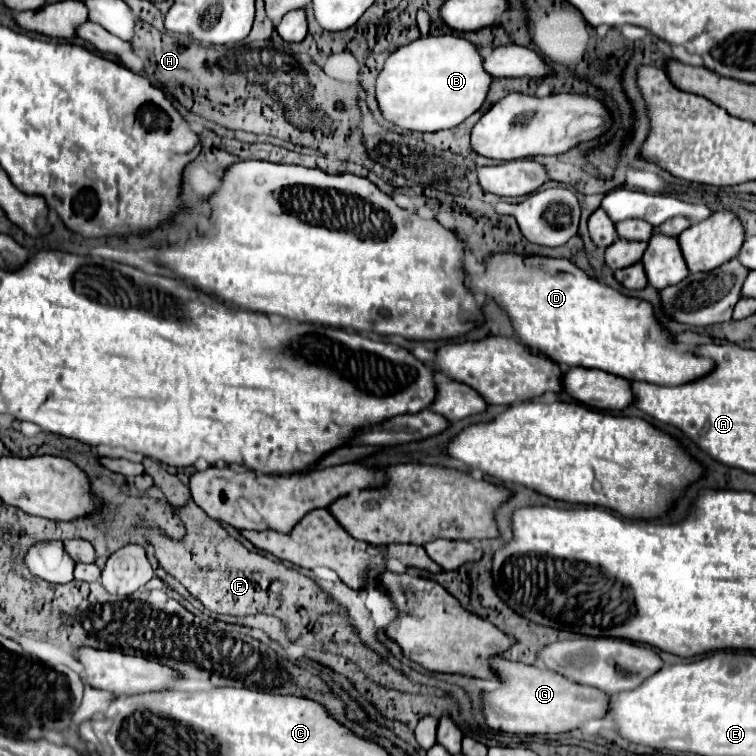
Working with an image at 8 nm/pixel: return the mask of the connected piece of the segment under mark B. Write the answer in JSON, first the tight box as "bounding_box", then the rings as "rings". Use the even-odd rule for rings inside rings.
{"bounding_box":[376,35,492,131],"rings":[[[456,35],[420,37],[394,51],[376,83],[382,115],[410,131],[452,129],[476,113],[490,91],[492,75],[482,67],[482,49]]]}

